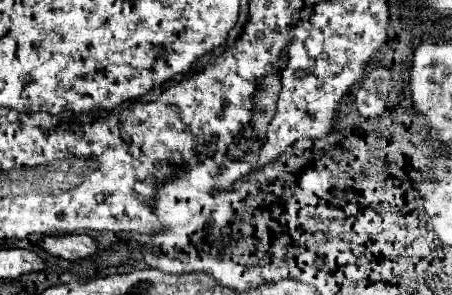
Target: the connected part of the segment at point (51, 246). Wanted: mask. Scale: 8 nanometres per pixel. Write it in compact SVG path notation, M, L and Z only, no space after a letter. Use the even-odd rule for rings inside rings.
M64 234L44 238L40 244L46 252L64 260L82 260L98 250L98 242L88 234Z

